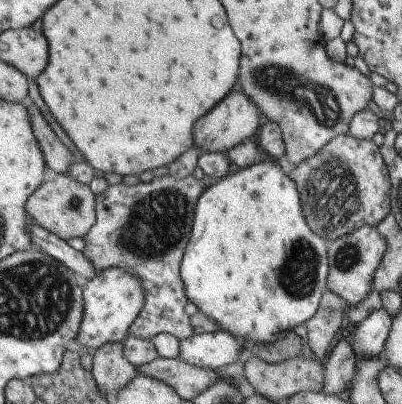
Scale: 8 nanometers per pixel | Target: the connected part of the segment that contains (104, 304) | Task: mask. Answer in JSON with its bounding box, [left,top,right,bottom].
[77,267,146,351]

